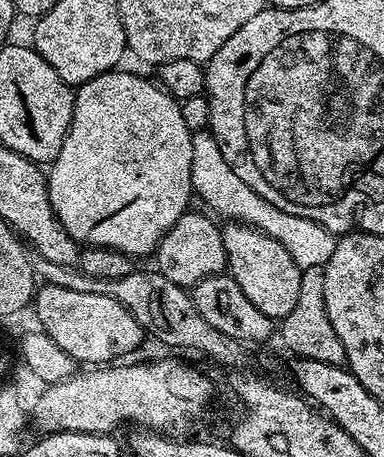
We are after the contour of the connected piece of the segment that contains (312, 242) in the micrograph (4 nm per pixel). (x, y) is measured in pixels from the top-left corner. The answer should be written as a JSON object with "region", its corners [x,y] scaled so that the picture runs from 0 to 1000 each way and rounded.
{"region":[[[547,284],[510,287],[500,293],[503,309],[503,379],[497,381],[497,414],[505,425],[521,427],[542,455],[563,473],[617,488],[643,488],[667,497],[680,510],[732,527],[742,536],[753,562],[773,571],[779,584],[839,584],[867,562],[875,516],[846,503],[826,484],[805,484],[794,475],[773,475],[763,466],[742,466],[742,457],[721,457],[721,449],[701,449],[607,370],[596,370],[596,352],[576,344],[576,326],[552,300]]]}

